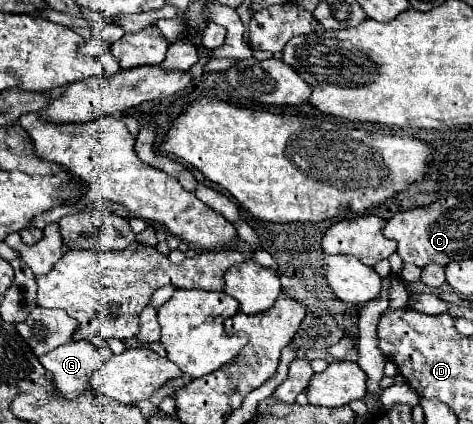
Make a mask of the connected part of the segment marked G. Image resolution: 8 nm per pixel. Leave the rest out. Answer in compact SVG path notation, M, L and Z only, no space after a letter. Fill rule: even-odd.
M72 341L38 357L54 385L66 399L76 399L90 387L90 377L102 367L98 349L90 341Z

